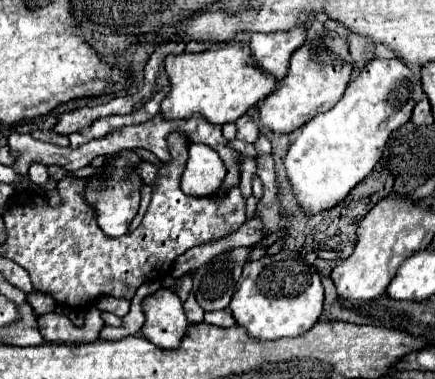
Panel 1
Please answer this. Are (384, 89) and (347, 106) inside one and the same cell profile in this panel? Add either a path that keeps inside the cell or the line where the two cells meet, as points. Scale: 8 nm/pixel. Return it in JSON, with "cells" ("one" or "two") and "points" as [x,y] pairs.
{"cells":"one","points":[[352,98]]}

